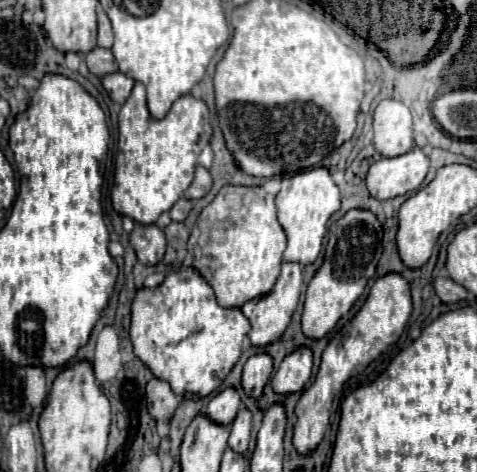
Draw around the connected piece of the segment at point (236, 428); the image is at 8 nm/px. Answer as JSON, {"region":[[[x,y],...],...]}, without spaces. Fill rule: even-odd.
{"region":[[[240,408],[230,424],[230,438],[228,438],[228,446],[234,452],[240,454],[246,452],[250,440],[250,428],[252,428],[252,412],[248,408]]]}

